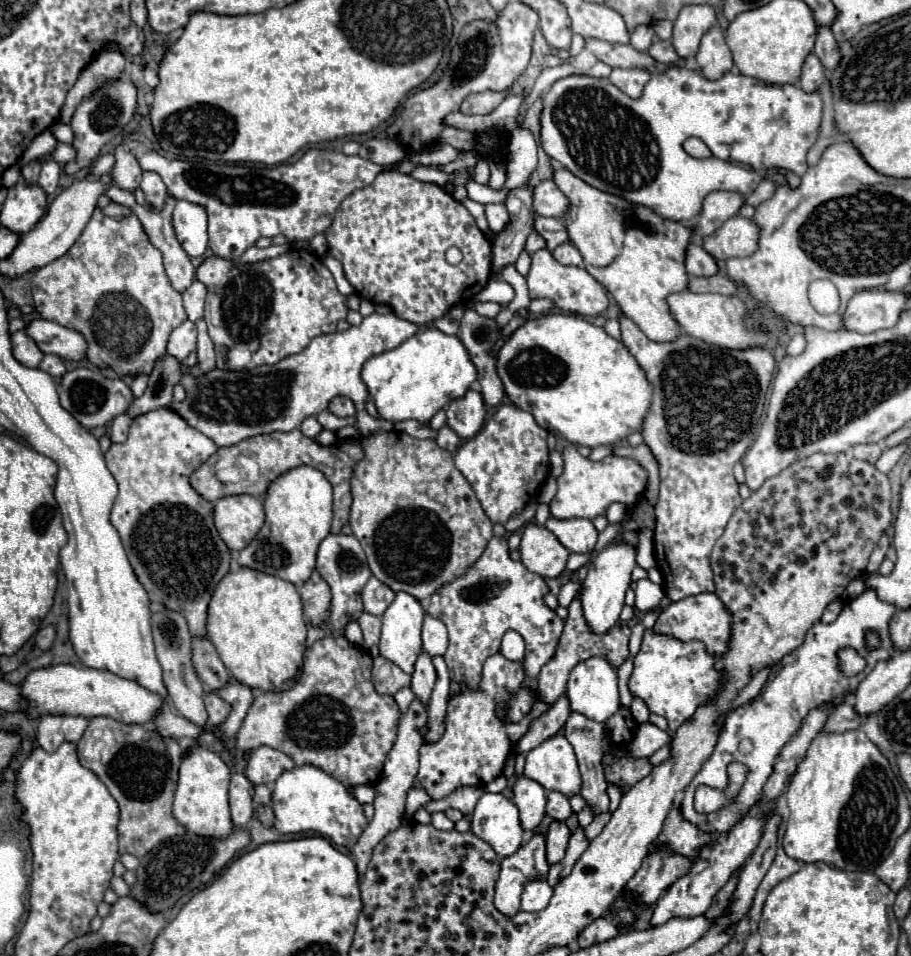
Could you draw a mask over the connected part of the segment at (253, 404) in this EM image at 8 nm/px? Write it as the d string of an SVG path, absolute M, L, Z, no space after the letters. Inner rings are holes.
M373 312L363 318L361 326L351 326L347 332L339 334L317 336L303 352L287 356L277 364L241 372L213 368L195 378L195 384L187 390L183 402L171 402L169 408L189 426L209 436L217 446L233 446L245 438L269 432L291 432L299 428L307 416L323 412L335 396L351 398L357 412L365 412L369 394L361 380L363 362L399 346L417 330L419 326L397 318L393 312Z

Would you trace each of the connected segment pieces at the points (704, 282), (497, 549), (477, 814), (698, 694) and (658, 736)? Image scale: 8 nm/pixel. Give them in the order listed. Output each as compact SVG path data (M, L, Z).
M713 274L709 278L689 278L689 290L691 292L717 292L723 296L733 296L737 286L729 278L721 274Z
M491 538L483 556L469 568L469 572L457 580L453 580L451 584L445 584L441 586L429 600L429 608L427 612L435 618L439 618L447 630L449 630L449 648L445 652L445 662L449 666L449 672L451 672L451 678L461 682L465 680L465 684L469 688L477 688L479 680L481 680L481 666L483 662L487 660L487 656L495 654L499 650L499 644L501 644L501 638L507 630L517 630L525 644L527 644L527 652L531 652L531 664L525 664L525 674L527 674L527 680L525 680L525 686L519 690L517 696L511 698L509 706L507 706L507 712L501 714L505 716L507 720L511 722L517 722L521 720L529 710L531 710L531 700L533 700L533 694L529 692L535 690L537 686L537 676L539 676L539 670L541 666L555 654L555 648L557 648L557 642L559 642L559 636L563 632L563 620L553 612L549 610L545 604L543 604L543 594L549 592L545 580L539 576L539 574L533 574L529 572L521 562L513 562L509 558L509 548L507 548L507 542L505 538Z
M485 792L471 816L471 832L485 840L499 858L517 852L523 842L523 830L517 816L517 806L503 794Z
M651 630L645 632L641 650L633 658L633 674L629 678L629 692L639 696L653 714L667 718L671 734L693 716L695 708L707 702L715 690L719 672L713 668L715 656L711 656L701 642L681 642L669 636L657 636Z
M645 722L645 724L637 726L637 730L635 730L631 742L625 746L625 750L633 758L649 758L653 752L657 752L661 746L665 746L669 742L671 742L671 736L667 732Z

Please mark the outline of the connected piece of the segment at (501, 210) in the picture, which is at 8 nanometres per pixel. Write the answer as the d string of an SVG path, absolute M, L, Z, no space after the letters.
M487 204L485 218L487 218L491 232L495 232L495 234L499 234L509 224L509 212L507 212L505 204Z

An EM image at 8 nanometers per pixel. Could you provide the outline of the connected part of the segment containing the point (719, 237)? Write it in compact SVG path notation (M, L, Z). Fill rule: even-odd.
M733 216L711 236L703 238L703 248L715 260L749 256L757 250L759 228L749 218Z

